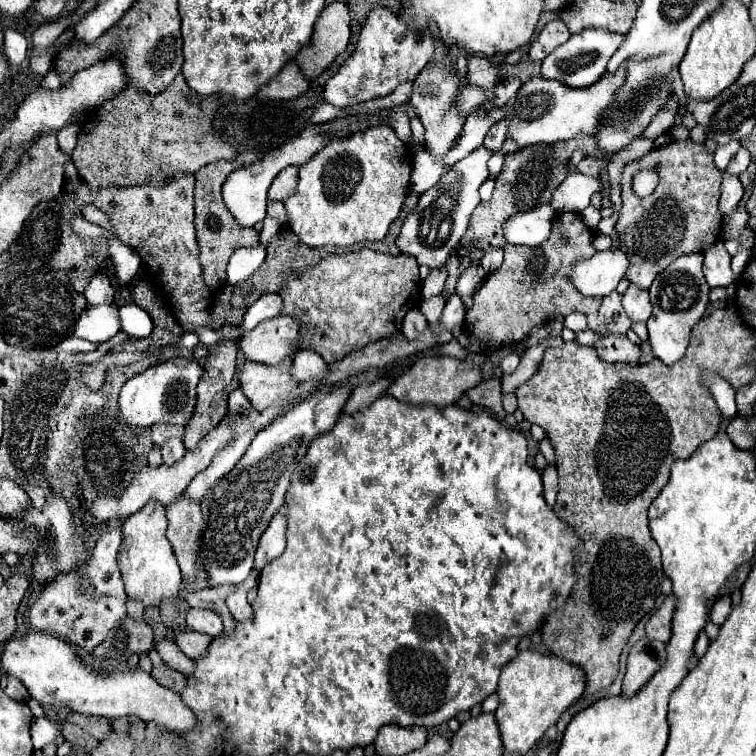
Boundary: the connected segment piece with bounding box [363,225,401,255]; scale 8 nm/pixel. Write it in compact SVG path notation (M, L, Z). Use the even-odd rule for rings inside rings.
M391 225L391 233L387 233L387 237L379 243L369 243L369 245L363 245L363 247L369 247L373 251L381 251L381 253L391 253L391 255L399 255L399 247L395 245L397 241L397 235L399 235L399 229L397 225Z

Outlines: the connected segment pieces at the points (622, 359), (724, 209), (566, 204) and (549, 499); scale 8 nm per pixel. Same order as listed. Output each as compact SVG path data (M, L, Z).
M603 335L593 345L599 359L605 363L637 363L639 347L627 335Z
M723 171L723 183L721 183L721 201L719 201L719 211L723 215L723 223L727 225L733 209L743 197L743 185L739 177L731 177L727 171Z
M569 173L567 179L555 189L551 197L551 207L557 213L581 213L591 205L591 195L601 189L601 181L597 177L587 177L581 173Z
M547 467L543 471L543 497L545 497L545 503L549 507L555 505L555 497L557 497L557 469L555 467Z

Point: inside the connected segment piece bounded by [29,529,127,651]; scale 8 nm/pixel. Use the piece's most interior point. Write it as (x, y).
(80, 609)

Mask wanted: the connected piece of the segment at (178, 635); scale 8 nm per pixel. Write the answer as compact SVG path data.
M175 631L175 643L189 659L197 659L205 655L207 645L211 643L211 637L195 631Z

